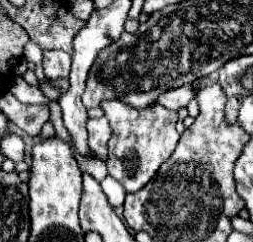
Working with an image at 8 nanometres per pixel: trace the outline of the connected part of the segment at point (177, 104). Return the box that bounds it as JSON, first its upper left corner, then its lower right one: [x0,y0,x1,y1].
[157,85,197,111]

